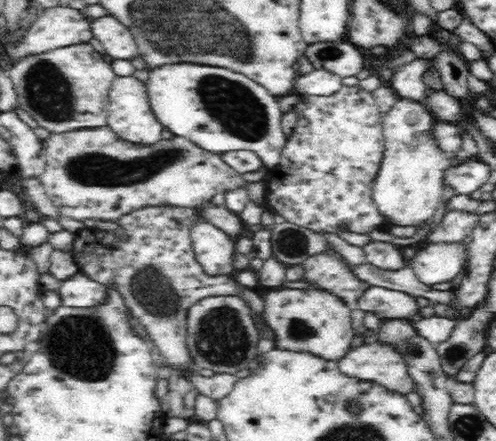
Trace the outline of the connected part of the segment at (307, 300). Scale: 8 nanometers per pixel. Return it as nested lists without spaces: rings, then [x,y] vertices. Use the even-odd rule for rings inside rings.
[[[319,287],[272,288],[264,305],[264,322],[273,329],[278,348],[306,350],[335,361],[351,349],[356,328],[351,326],[352,305],[343,298]]]

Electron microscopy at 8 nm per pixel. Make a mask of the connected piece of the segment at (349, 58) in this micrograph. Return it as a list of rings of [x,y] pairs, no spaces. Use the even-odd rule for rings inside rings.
[[[324,42],[308,46],[306,53],[314,68],[326,68],[337,76],[357,76],[366,67],[364,54],[360,48],[348,42]]]

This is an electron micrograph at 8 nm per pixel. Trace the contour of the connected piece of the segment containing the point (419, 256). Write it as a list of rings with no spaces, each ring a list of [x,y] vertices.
[[[466,244],[430,245],[417,251],[406,261],[420,282],[425,285],[451,282],[466,264]]]

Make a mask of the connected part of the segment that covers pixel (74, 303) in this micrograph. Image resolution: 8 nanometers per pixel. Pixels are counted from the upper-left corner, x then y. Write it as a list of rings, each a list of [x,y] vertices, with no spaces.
[[[80,270],[74,276],[62,280],[56,291],[60,295],[61,305],[68,308],[88,308],[104,300],[104,285]]]

